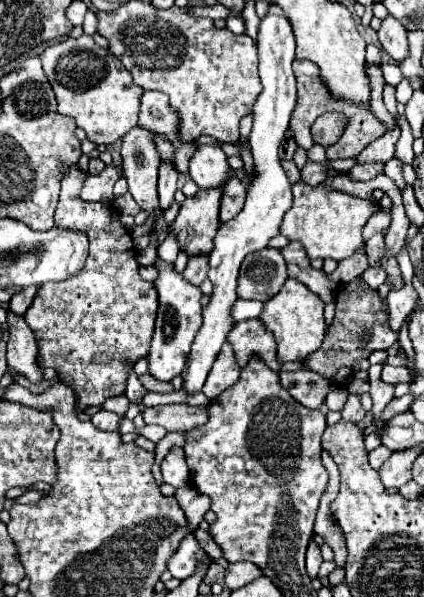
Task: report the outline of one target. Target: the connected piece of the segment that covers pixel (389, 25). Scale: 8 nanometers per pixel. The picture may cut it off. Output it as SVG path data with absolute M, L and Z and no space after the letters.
M386 17L382 21L382 27L378 31L378 39L382 49L396 61L404 61L408 57L408 39L406 39L406 29L402 27L402 23L398 23L398 19L394 17Z

